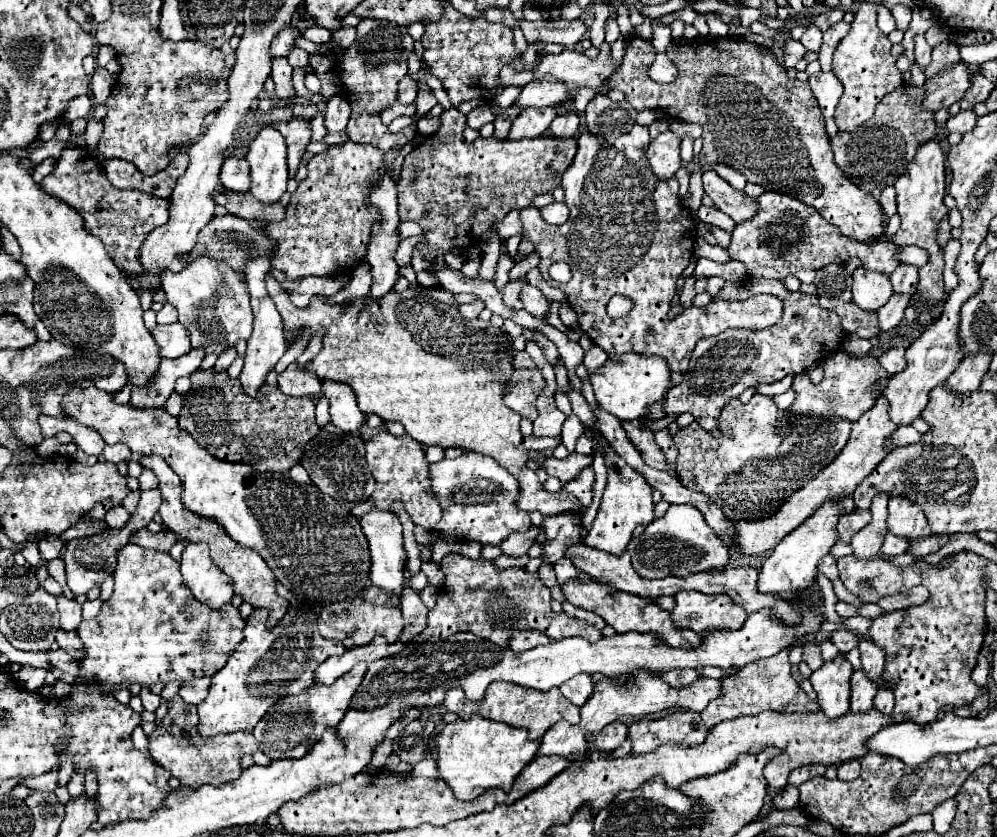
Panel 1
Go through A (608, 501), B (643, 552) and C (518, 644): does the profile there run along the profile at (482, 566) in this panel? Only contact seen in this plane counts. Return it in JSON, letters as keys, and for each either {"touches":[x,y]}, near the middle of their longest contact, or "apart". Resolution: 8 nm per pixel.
{"A":"apart","B":"apart","C":{"touches":[528,631]}}

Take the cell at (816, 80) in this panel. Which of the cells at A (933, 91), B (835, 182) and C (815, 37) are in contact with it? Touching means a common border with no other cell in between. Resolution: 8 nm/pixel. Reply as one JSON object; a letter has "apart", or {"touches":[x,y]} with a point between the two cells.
{"A":"apart","B":{"touches":[816,99]},"C":"apart"}

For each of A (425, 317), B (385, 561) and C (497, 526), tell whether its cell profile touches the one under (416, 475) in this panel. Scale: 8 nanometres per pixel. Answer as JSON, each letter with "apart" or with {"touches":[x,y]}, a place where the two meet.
{"A":{"touches":[415,439]},"B":{"touches":[383,510]},"C":{"touches":[436,495]}}

